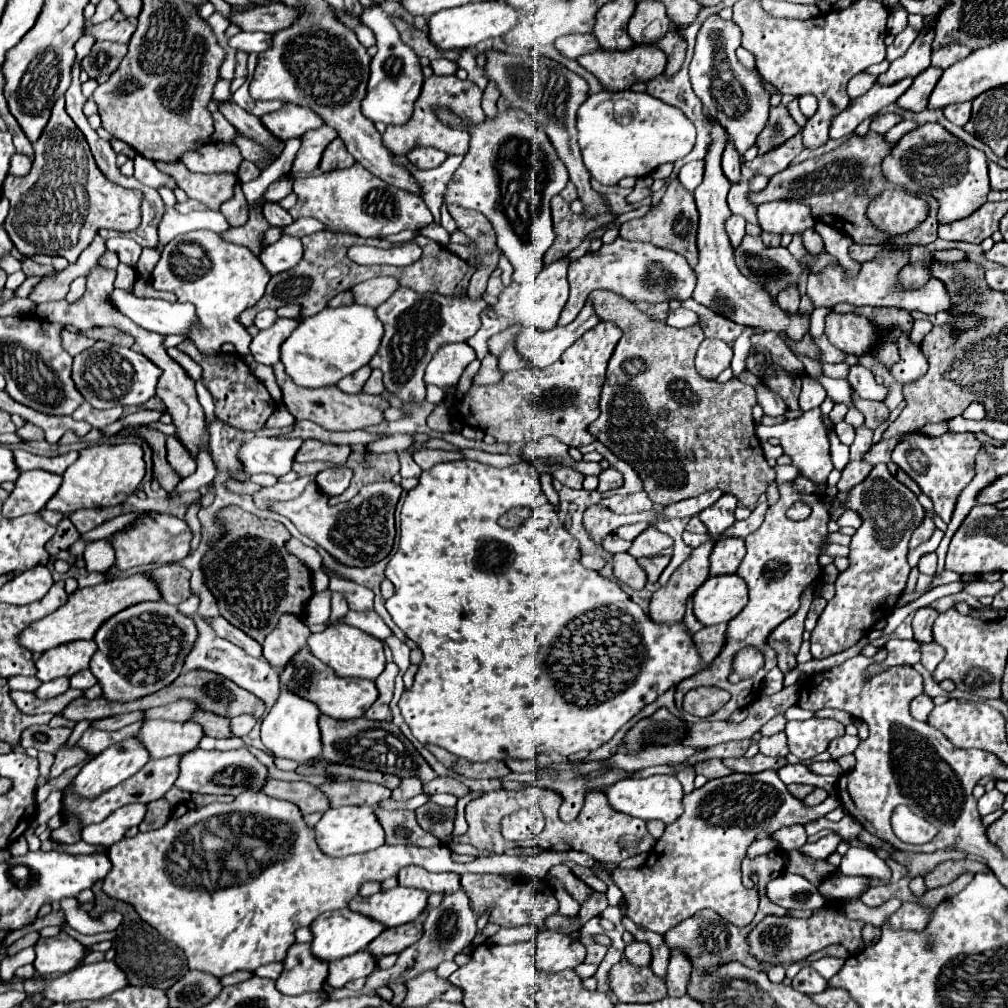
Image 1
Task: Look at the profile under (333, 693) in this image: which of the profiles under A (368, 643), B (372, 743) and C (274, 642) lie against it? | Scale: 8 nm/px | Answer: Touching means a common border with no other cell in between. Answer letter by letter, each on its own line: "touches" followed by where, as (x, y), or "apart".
A: touches (333, 669)
B: touches (341, 719)
C: touches (292, 656)

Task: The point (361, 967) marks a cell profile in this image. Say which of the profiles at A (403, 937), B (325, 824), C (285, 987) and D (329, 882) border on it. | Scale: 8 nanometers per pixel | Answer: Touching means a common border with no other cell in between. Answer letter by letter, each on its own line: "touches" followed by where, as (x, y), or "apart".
A: touches (372, 953)
B: apart
C: touches (328, 971)
D: apart

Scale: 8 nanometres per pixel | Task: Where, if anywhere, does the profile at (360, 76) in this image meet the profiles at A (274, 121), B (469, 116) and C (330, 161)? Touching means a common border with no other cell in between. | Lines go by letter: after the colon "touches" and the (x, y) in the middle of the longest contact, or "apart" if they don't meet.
A: touches (308, 107)
B: touches (387, 146)
C: touches (347, 149)

